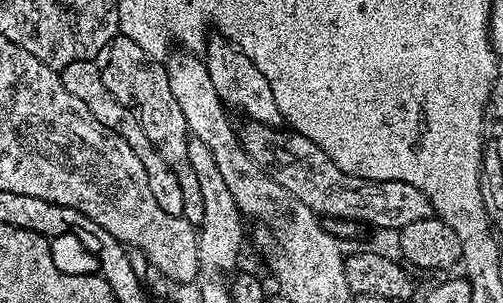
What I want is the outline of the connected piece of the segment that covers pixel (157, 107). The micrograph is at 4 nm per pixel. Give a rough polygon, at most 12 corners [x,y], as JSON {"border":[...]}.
{"border":[[117,35],[102,66],[177,175],[182,217],[202,226],[205,202],[167,66]]}

